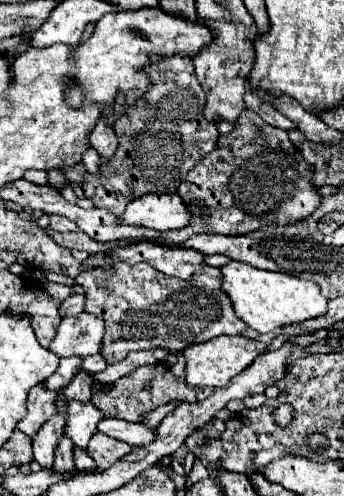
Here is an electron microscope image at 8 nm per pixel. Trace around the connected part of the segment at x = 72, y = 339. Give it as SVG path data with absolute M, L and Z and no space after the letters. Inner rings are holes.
M79 313L73 317L63 317L57 335L51 343L51 351L59 357L71 355L93 355L101 349L101 337L105 335L105 323L97 315Z

